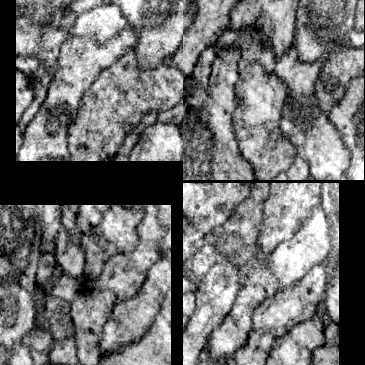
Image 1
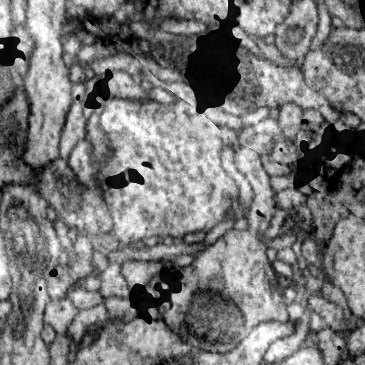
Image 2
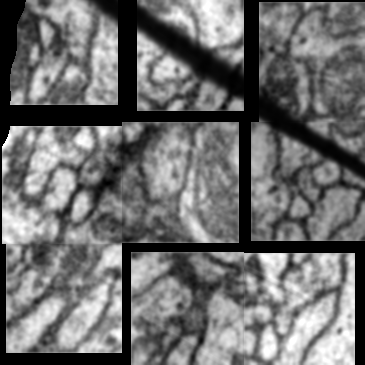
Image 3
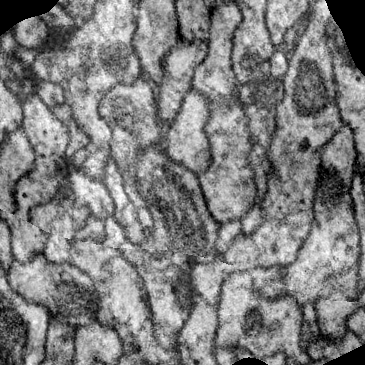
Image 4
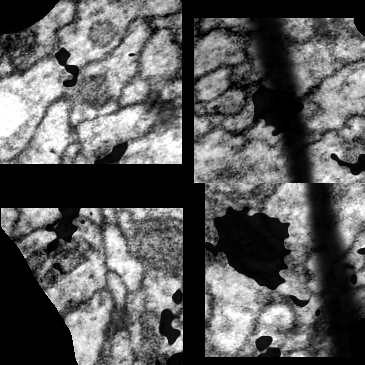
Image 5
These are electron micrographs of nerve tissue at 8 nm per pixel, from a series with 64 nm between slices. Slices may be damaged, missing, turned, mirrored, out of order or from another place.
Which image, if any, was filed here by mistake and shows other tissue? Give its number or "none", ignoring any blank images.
2

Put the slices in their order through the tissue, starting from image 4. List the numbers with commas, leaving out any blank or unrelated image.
4, 1, 3, 5

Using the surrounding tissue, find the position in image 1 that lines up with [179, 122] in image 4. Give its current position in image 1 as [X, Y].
[312, 253]

